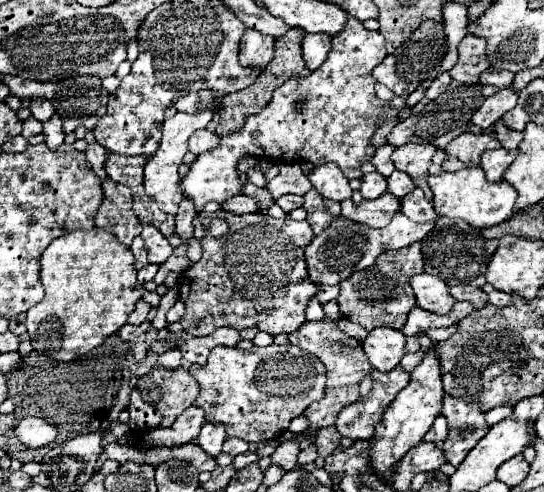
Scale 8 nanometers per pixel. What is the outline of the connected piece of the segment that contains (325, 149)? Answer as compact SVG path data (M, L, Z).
M349 16L343 32L333 38L333 46L331 46L331 52L329 52L325 64L321 64L309 76L287 80L281 88L277 88L273 92L271 102L259 114L247 116L239 130L225 134L225 136L219 136L219 146L209 150L209 152L199 154L197 160L189 166L189 174L185 178L181 178L181 188L183 188L185 196L195 202L197 212L201 212L201 208L207 202L221 204L221 202L225 202L233 196L243 194L237 164L245 156L273 158L273 160L279 160L279 162L311 162L313 166L335 162L347 178L361 178L363 176L361 164L371 160L371 156L375 152L375 148L369 144L375 128L383 120L395 118L399 114L397 110L389 110L389 102L381 102L375 96L375 90L373 90L375 80L371 76L371 70L385 56L387 56L385 42L379 36L379 32L365 30L361 22L357 22L355 18Z

